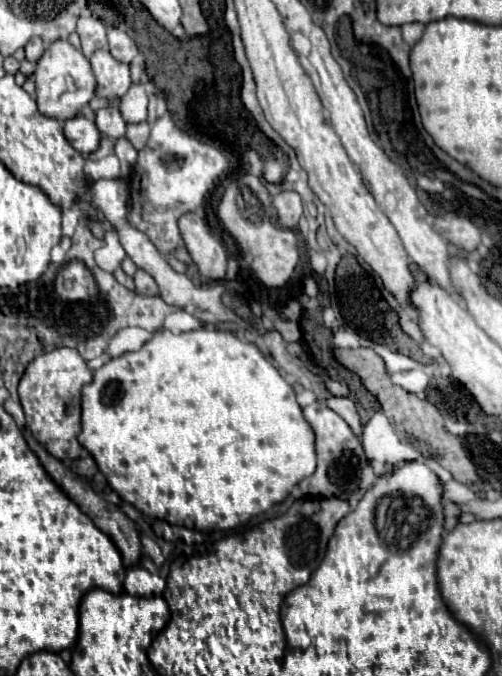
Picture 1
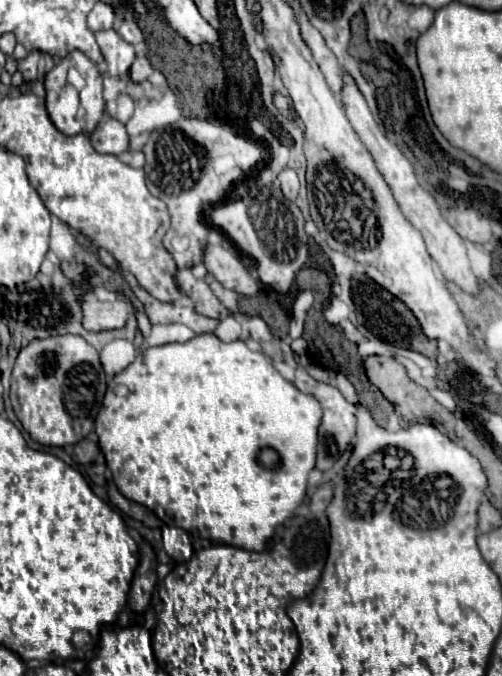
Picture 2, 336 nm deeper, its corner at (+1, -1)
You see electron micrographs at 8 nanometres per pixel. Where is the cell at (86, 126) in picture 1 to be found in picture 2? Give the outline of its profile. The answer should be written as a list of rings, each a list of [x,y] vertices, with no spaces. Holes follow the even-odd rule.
[[[106,118],[98,124],[98,128],[90,134],[92,146],[100,152],[100,154],[122,154],[128,150],[130,140],[128,140],[128,132],[126,126],[120,124],[114,118]]]

